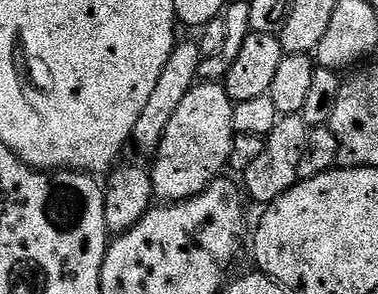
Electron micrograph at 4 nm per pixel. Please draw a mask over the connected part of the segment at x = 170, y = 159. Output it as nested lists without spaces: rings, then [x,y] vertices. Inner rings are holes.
[[[198,82],[193,89],[179,102],[175,115],[163,134],[161,144],[152,157],[151,175],[153,177],[153,194],[158,201],[176,202],[185,200],[189,196],[196,196],[198,192],[209,188],[222,175],[221,171],[229,168],[231,146],[233,145],[233,99],[227,94],[224,83]]]

